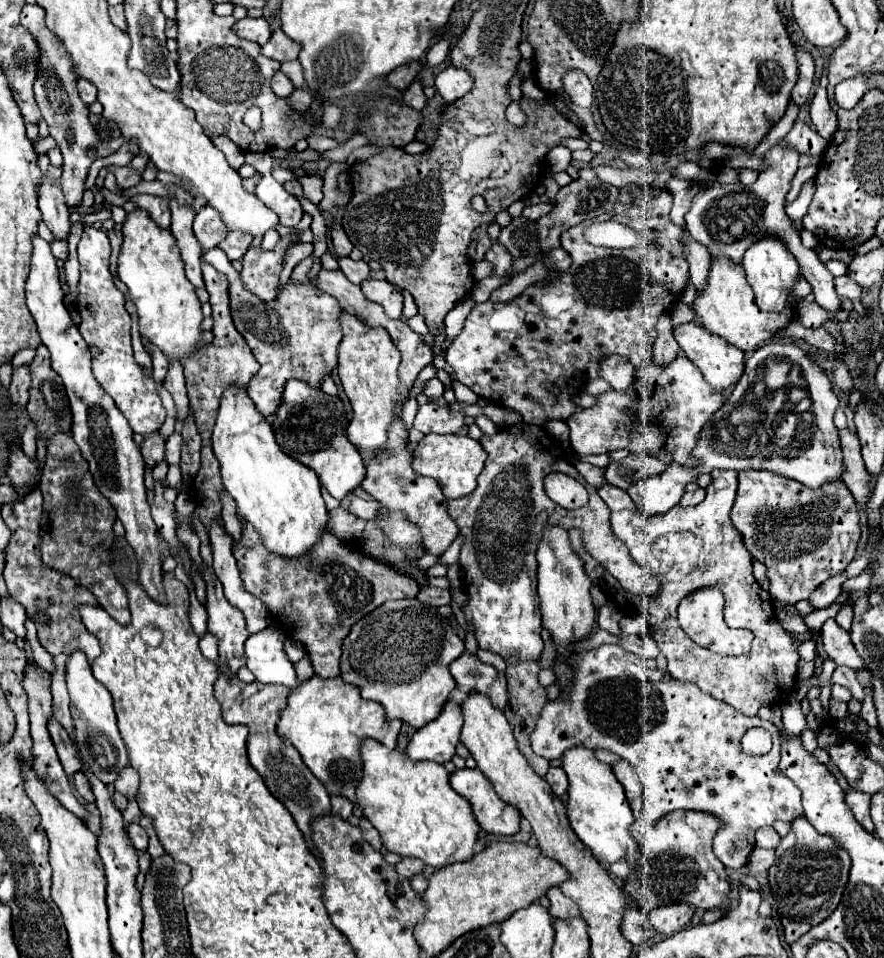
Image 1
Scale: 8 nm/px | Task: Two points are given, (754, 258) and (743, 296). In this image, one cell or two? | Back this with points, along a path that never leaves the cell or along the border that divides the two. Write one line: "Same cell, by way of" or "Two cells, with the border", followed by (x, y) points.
Two cells, with the border (741, 262), (746, 278), (754, 291), (756, 304), (763, 311), (781, 312), (789, 306), (794, 307)

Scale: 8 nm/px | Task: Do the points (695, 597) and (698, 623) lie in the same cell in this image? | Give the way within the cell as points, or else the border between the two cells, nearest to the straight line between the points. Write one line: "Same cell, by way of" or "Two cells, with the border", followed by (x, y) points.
Same cell, by way of (699, 610)

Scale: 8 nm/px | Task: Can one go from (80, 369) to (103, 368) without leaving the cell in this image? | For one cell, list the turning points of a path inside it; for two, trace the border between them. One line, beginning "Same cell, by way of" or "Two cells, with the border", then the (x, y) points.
Two cells, with the border (93, 358), (91, 365), (96, 380), (110, 394), (112, 400), (114, 400), (120, 412), (126, 417), (130, 428), (135, 433)

